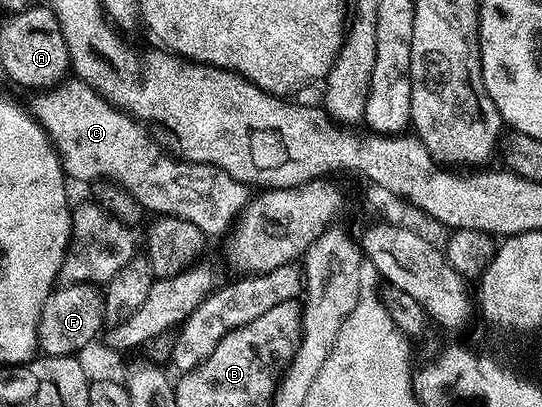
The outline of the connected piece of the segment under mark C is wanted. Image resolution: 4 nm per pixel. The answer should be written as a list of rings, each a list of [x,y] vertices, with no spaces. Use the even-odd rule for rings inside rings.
[[[67,78],[62,83],[55,84],[53,88],[39,91],[35,96],[38,97],[28,104],[29,111],[41,124],[42,131],[49,136],[50,143],[62,161],[62,170],[71,181],[112,180],[124,190],[128,190],[128,194],[132,194],[132,198],[136,198],[136,202],[140,202],[140,206],[147,213],[154,212],[153,214],[159,217],[175,216],[187,219],[210,238],[220,235],[230,223],[231,227],[241,217],[244,210],[230,210],[230,208],[245,209],[248,203],[247,185],[232,178],[222,168],[211,164],[192,164],[173,155],[170,157],[142,129],[145,127],[135,117],[123,112],[121,108],[115,108],[93,88],[89,88],[83,80]],[[230,186],[236,186],[236,192],[230,192]]]

